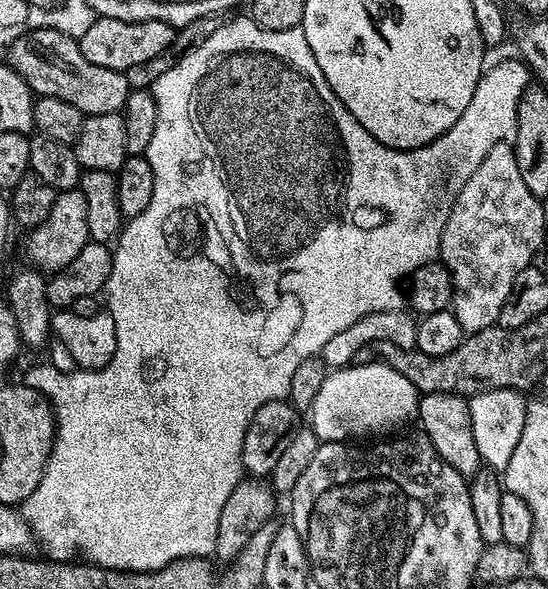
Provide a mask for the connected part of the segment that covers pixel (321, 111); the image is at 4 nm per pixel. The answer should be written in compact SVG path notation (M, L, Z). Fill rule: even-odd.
M242 16L242 18L235 19L234 22L222 21L217 30L211 32L211 36L207 36L206 39L201 40L192 48L186 49L180 56L182 58L178 57L170 70L164 72L163 76L159 76L151 87L155 96L155 104L159 108L159 120L155 120L155 132L151 136L151 144L147 144L143 155L151 164L151 172L155 175L155 192L151 196L151 204L147 204L147 208L143 208L143 212L139 216L130 218L124 223L123 229L117 235L115 245L112 247L113 267L103 289L103 297L105 296L103 306L109 312L111 320L115 320L115 356L111 356L111 360L98 370L78 368L71 374L61 374L59 368L42 364L42 366L31 367L23 378L24 385L35 388L48 400L49 405L53 408L53 417L57 423L57 435L53 438L53 451L47 460L45 471L39 480L39 486L35 488L35 492L31 492L31 496L27 496L27 500L21 503L19 507L19 513L24 518L25 525L35 535L36 541L38 538L45 545L46 552L50 554L48 557L53 560L84 560L89 564L104 566L106 570L144 572L146 570L161 570L180 558L204 558L212 555L215 551L215 532L219 532L219 512L223 512L223 504L227 504L227 496L231 496L231 492L243 477L241 449L243 448L243 436L247 432L247 424L251 424L251 416L255 416L255 412L271 400L288 399L291 376L295 376L295 368L299 368L299 364L303 364L303 360L320 355L328 347L329 341L335 336L339 336L339 332L343 332L343 328L351 328L351 324L355 324L360 318L365 318L369 314L383 312L384 310L401 310L406 305L407 298L403 293L403 283L410 274L416 272L423 264L434 261L441 253L441 237L447 217L445 193L448 192L449 186L459 188L464 184L476 172L479 164L483 164L483 160L492 146L513 139L517 127L517 105L525 87L530 85L531 82L531 71L520 57L505 58L502 62L495 63L490 70L488 67L482 73L475 96L471 96L471 104L467 104L463 116L459 116L459 120L455 120L455 124L446 134L441 134L435 140L428 142L427 145L417 147L416 150L396 150L390 146L384 146L379 140L375 140L375 136L371 136L371 132L367 132L367 128L363 128L363 124L359 124L359 120L355 120L355 116L351 116L351 112L342 104L339 96L335 96L335 92L327 84L327 80L311 52L311 48L307 44L307 36L301 31L300 26L286 30L268 30L259 24L255 24L252 18Z

